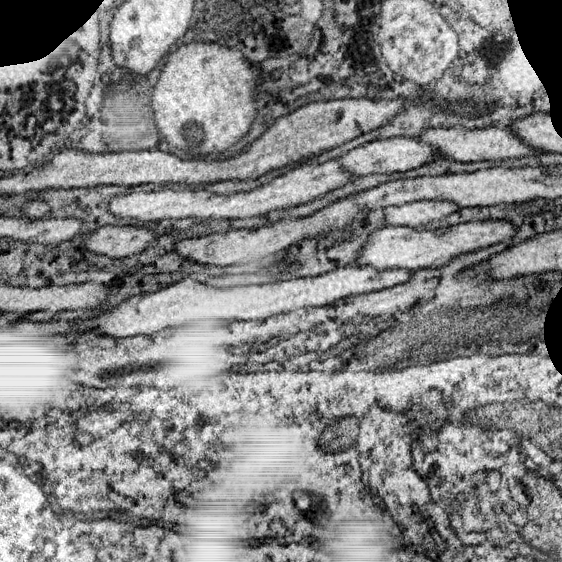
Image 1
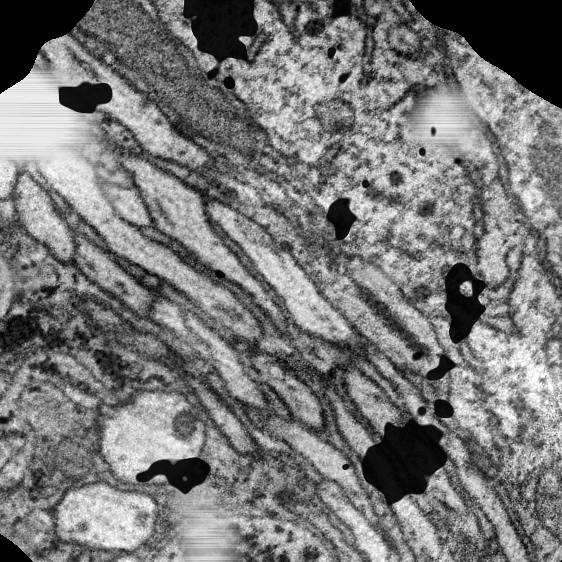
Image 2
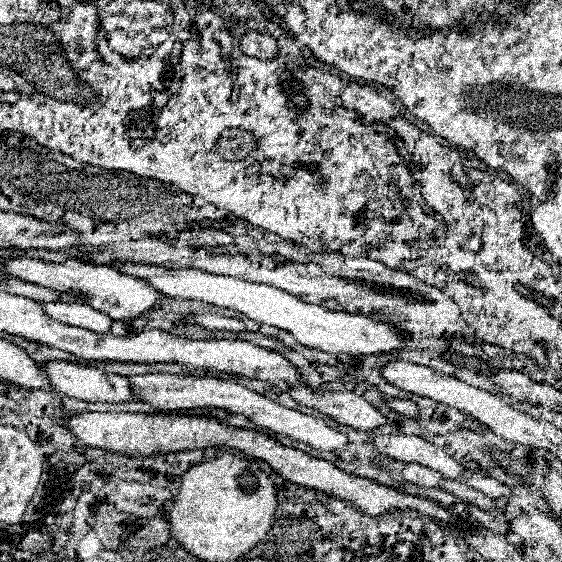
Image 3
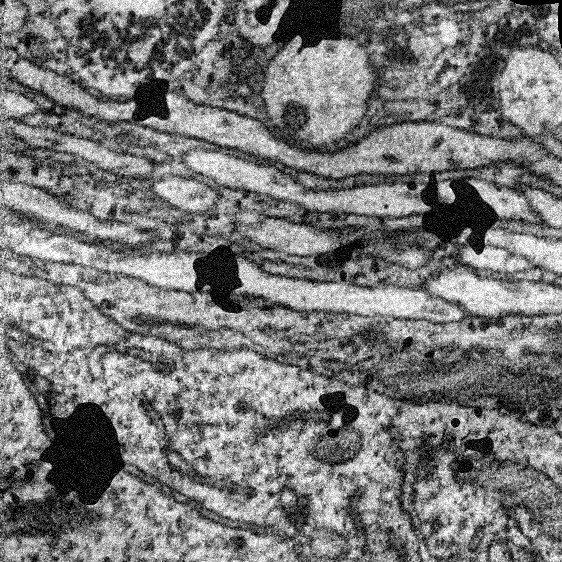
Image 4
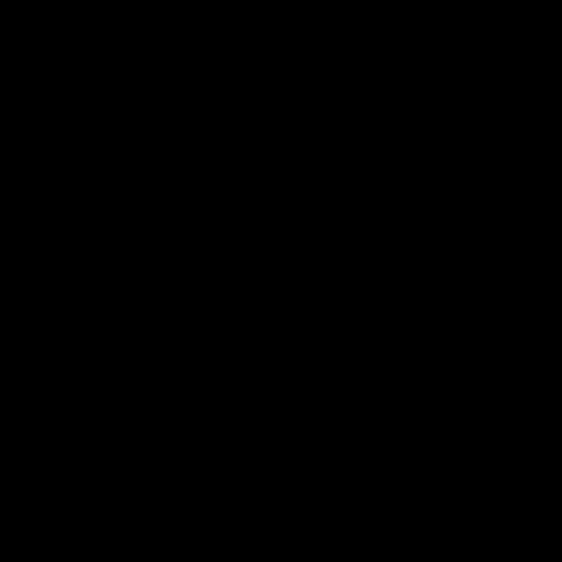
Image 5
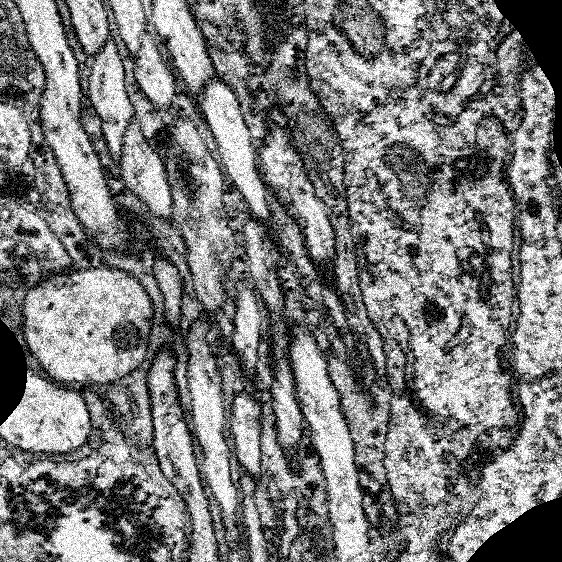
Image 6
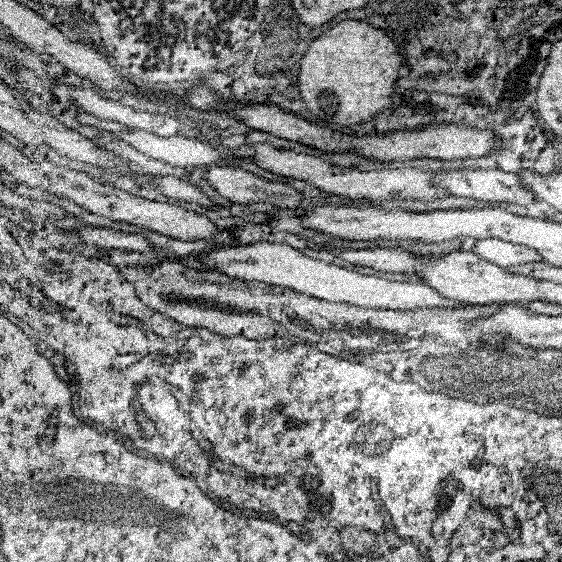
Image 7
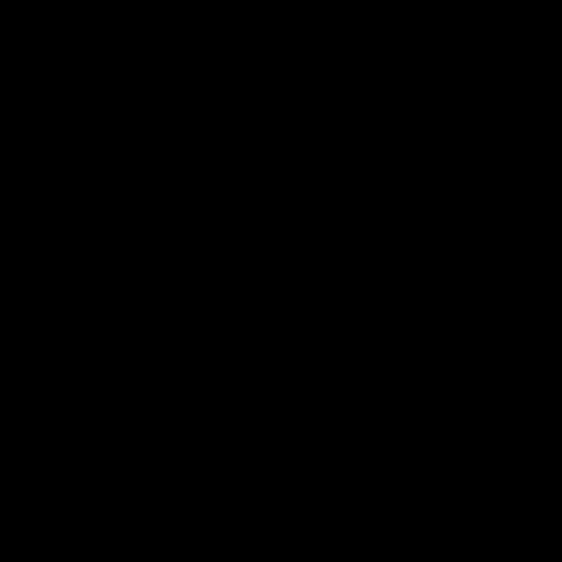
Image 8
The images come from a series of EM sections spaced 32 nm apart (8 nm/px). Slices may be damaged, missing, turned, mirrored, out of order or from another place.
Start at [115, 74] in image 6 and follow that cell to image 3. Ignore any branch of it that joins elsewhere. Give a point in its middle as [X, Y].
[81, 381]

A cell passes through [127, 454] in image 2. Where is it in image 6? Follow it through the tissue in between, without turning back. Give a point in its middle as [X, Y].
[93, 325]

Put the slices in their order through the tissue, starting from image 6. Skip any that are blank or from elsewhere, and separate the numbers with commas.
6, 4, 1, 3, 7, 2

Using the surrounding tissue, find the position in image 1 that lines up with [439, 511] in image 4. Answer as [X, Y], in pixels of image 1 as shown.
[451, 467]

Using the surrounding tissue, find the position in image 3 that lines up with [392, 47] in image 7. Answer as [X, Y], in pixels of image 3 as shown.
[181, 532]

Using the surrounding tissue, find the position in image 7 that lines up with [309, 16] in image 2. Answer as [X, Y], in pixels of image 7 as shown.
[453, 510]

